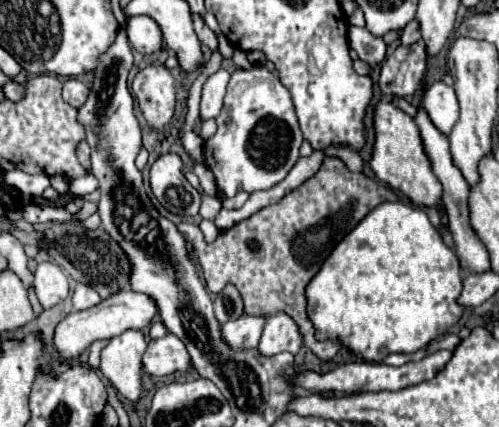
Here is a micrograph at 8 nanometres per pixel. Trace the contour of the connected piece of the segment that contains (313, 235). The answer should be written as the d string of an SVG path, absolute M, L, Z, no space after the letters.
M324 158L320 170L308 178L300 188L288 192L278 204L262 208L260 212L256 212L254 216L234 224L230 230L226 230L224 234L220 234L212 244L204 242L204 236L200 232L198 226L182 222L178 224L178 230L184 234L184 238L194 246L196 250L196 258L200 264L200 272L206 274L206 280L210 284L210 292L220 292L224 288L226 282L232 282L238 286L244 306L246 306L246 314L250 316L264 316L270 318L276 312L284 312L288 316L292 316L292 320L296 320L300 334L302 334L302 342L304 346L316 354L320 360L328 360L332 356L336 356L336 352L342 348L340 344L334 342L316 342L314 338L314 326L308 320L306 314L306 284L312 280L312 276L320 270L322 262L326 260L326 256L330 254L330 250L378 204L392 200L396 202L398 196L394 194L392 188L388 188L386 184L378 184L376 180L368 178L366 184L366 176L360 172L350 172L338 158Z

